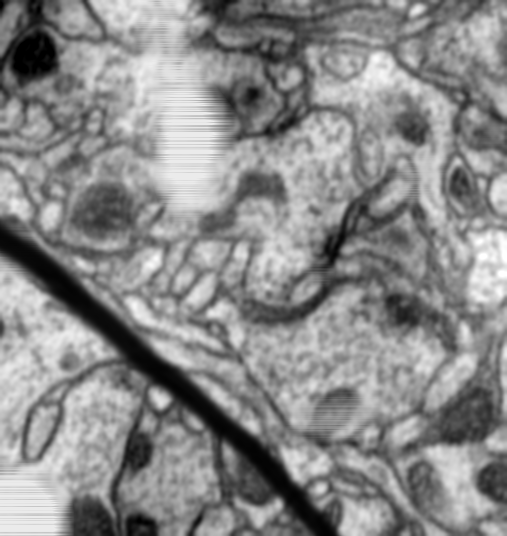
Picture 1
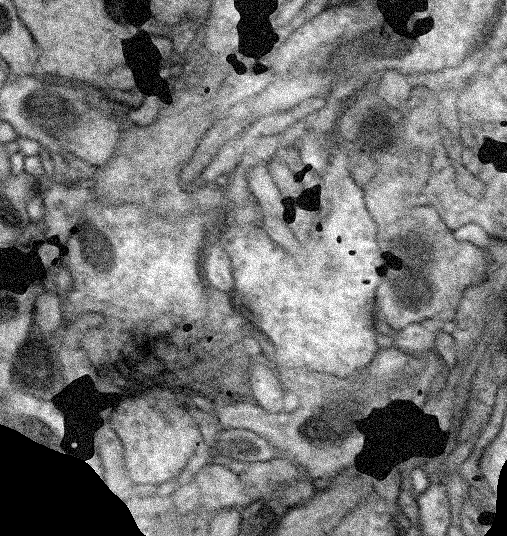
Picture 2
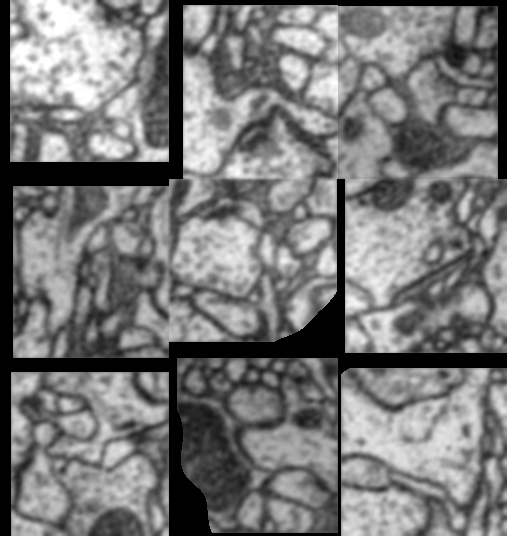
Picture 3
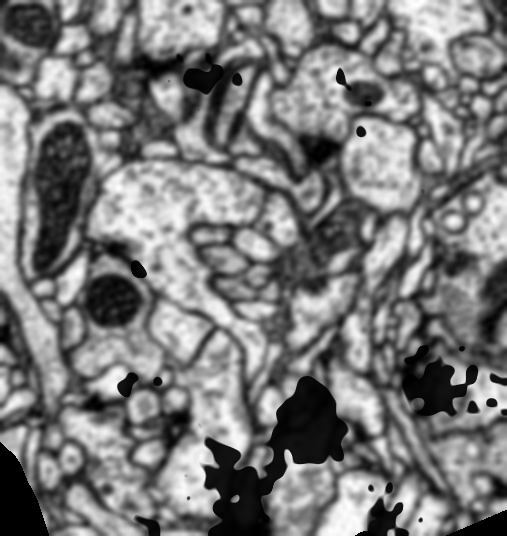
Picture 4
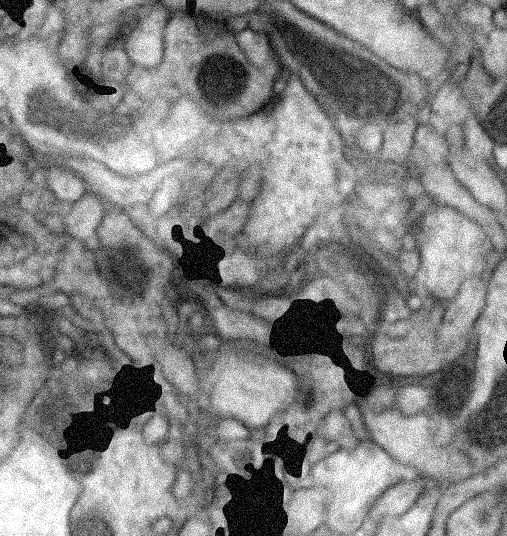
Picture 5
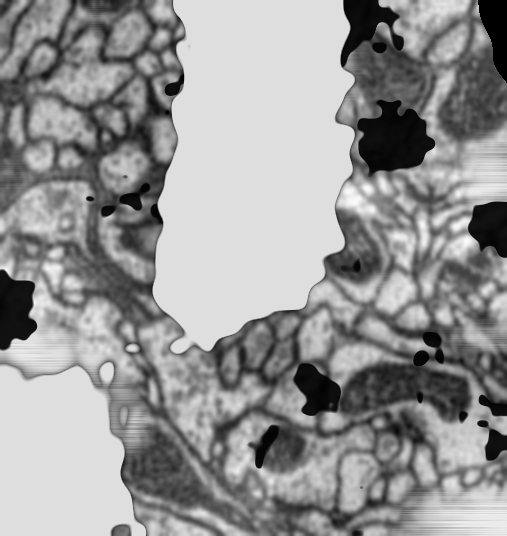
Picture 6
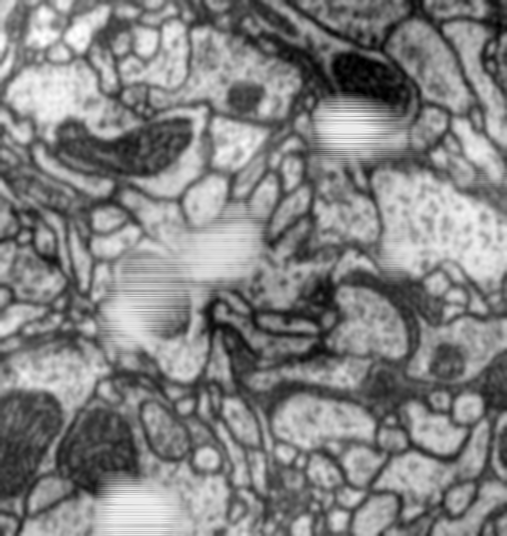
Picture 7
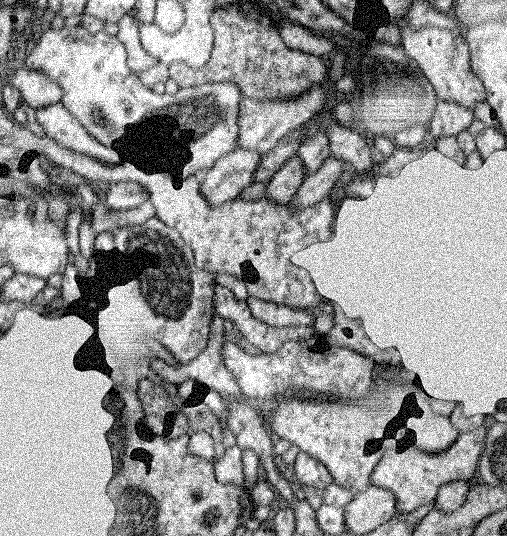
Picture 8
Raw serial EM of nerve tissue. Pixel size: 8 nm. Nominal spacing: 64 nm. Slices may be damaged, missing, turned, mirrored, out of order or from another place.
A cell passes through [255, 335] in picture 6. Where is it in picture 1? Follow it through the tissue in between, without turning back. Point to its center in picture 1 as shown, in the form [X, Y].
[207, 255]

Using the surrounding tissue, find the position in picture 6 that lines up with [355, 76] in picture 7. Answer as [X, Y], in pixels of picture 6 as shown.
[170, 479]

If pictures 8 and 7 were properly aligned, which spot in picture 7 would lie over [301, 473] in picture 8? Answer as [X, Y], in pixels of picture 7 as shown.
[311, 480]

